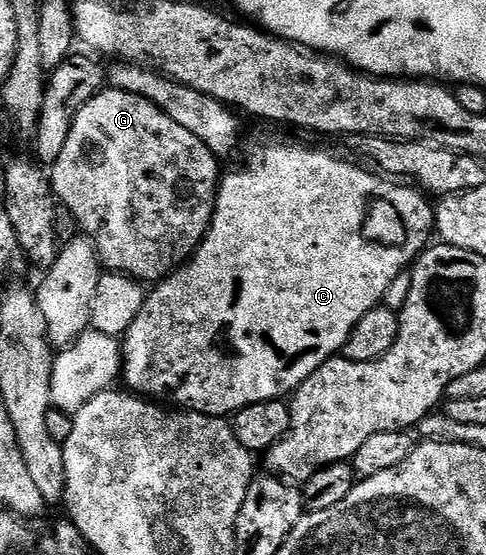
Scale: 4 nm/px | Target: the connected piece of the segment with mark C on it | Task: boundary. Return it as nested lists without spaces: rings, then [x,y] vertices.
[[[266,143],[251,153],[250,160],[246,163],[246,171],[223,174],[218,184],[214,216],[206,231],[206,238],[194,250],[189,261],[166,276],[147,294],[136,321],[132,321],[121,340],[121,378],[124,383],[126,379],[125,386],[139,396],[161,401],[178,409],[199,411],[201,415],[219,417],[233,416],[235,411],[248,405],[256,405],[260,401],[285,400],[293,396],[298,386],[308,381],[308,377],[312,377],[312,373],[316,373],[320,365],[324,365],[327,359],[341,352],[352,329],[356,329],[356,321],[360,321],[364,313],[368,313],[385,300],[386,290],[392,285],[392,281],[396,281],[396,277],[403,274],[431,242],[432,232],[436,227],[436,211],[432,203],[430,207],[431,200],[417,186],[407,185],[405,182],[370,171],[316,147],[296,147],[292,143]]]

